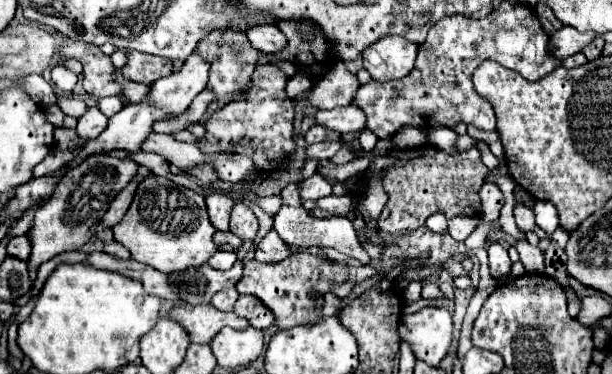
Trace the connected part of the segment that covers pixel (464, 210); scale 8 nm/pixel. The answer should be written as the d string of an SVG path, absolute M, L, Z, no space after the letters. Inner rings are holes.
M429 144L413 150L395 148L395 150L389 150L385 156L381 154L377 156L371 150L365 156L373 156L373 158L369 162L369 168L361 174L363 180L373 180L373 176L379 176L383 168L387 168L387 172L381 176L381 184L389 196L387 200L389 204L385 204L381 216L377 218L379 230L385 230L385 232L417 230L435 212L443 212L445 218L481 216L479 190L487 180L489 170L481 162L481 154L477 148L449 156Z

